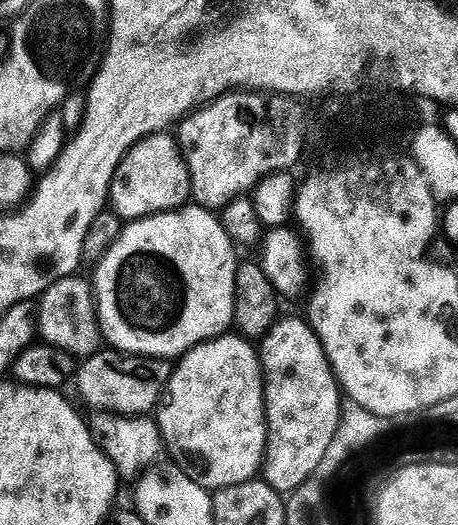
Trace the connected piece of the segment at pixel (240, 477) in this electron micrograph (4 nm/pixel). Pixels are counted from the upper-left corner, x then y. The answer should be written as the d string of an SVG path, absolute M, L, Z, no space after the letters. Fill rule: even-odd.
M225 335L215 337L213 341L206 341L202 345L197 345L194 349L189 349L187 353L179 358L177 369L171 370L167 386L162 394L162 400L154 410L154 420L160 429L160 440L163 448L168 448L168 453L173 462L180 466L180 470L194 483L201 485L203 489L215 491L217 489L229 489L235 485L241 485L253 480L261 472L264 463L264 448L268 442L268 421L264 418L264 367L260 363L260 354L257 346L251 340L239 335Z

